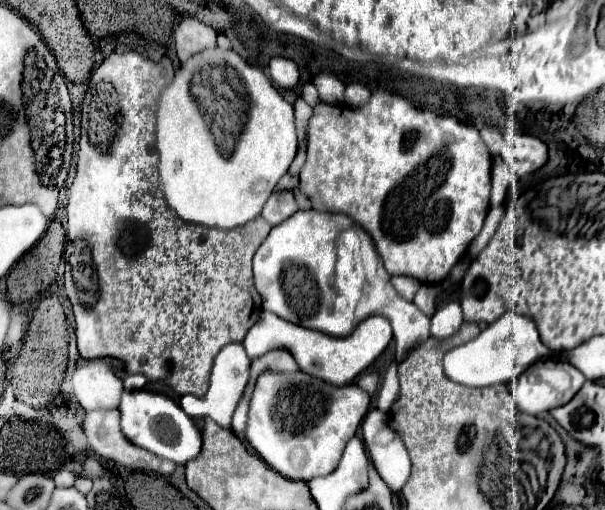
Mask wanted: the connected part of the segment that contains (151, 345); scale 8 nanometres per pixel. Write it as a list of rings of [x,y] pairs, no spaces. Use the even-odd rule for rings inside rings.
[[[111,53],[99,67],[93,69],[89,85],[87,85],[87,93],[85,93],[85,101],[81,105],[83,113],[91,113],[91,121],[95,121],[95,129],[91,129],[91,141],[79,141],[79,163],[77,163],[77,175],[73,179],[73,185],[69,189],[69,203],[67,203],[67,239],[73,243],[77,239],[85,239],[91,247],[91,255],[93,255],[93,263],[97,269],[97,275],[103,279],[99,279],[99,301],[95,303],[93,309],[83,309],[83,307],[73,307],[75,311],[75,323],[77,323],[77,347],[83,359],[101,359],[101,357],[115,357],[121,359],[125,365],[127,373],[141,373],[145,375],[151,383],[161,381],[165,385],[169,385],[173,391],[177,391],[177,395],[197,395],[203,397],[203,393],[207,393],[207,381],[209,381],[209,373],[211,373],[211,365],[215,355],[227,345],[227,343],[241,343],[245,333],[249,331],[249,327],[259,319],[259,311],[261,309],[261,299],[253,287],[253,273],[251,269],[247,269],[247,265],[239,265],[239,261],[235,261],[235,237],[243,237],[243,227],[235,227],[235,229],[217,229],[217,227],[199,227],[199,225],[187,225],[185,221],[181,221],[177,217],[177,213],[167,205],[161,189],[159,189],[159,153],[155,147],[155,111],[157,111],[157,103],[159,103],[159,95],[161,91],[167,87],[167,57],[163,57],[159,63],[153,63],[145,57],[141,57],[139,53]],[[179,231],[189,231],[199,235],[199,243],[195,243],[193,247],[185,247],[179,249]],[[123,237],[129,237],[129,245],[125,245],[125,249],[129,249],[129,259],[125,259],[119,253],[119,243]],[[139,243],[143,243],[143,251],[137,253]],[[127,263],[131,265],[133,273],[139,273],[145,279],[145,285],[133,281],[129,287],[125,287],[125,277],[121,277],[121,269],[127,267]]]

